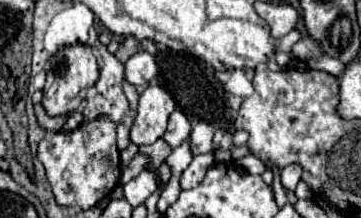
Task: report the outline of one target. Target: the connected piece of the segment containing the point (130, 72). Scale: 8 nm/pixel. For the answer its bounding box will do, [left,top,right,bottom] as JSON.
[124,51,158,85]

